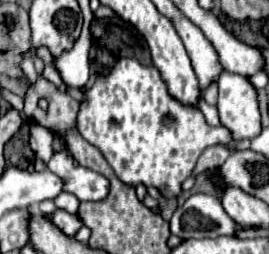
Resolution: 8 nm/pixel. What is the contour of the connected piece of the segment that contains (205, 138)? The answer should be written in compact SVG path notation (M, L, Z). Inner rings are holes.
M120 58L112 74L98 76L94 80L92 88L86 92L86 98L80 102L78 130L90 144L100 148L122 182L130 186L140 182L144 186L154 186L168 198L182 194L180 184L190 176L198 156L206 150L206 146L230 144L232 140L232 132L226 126L212 128L206 124L200 110L188 110L188 106L180 106L180 102L168 94L160 72L154 66L142 66L136 58Z

